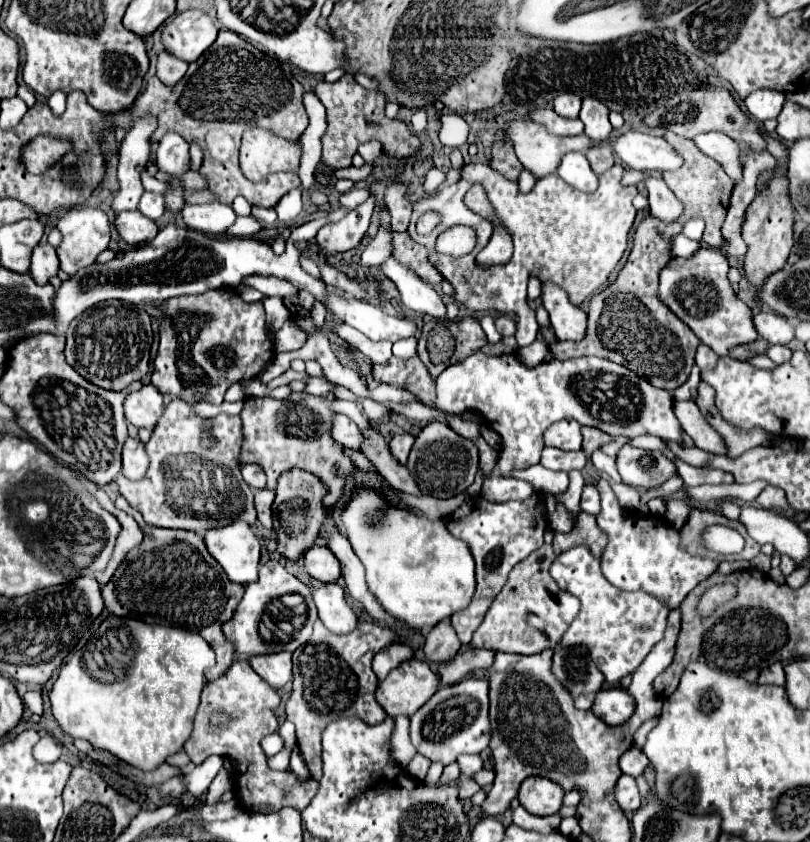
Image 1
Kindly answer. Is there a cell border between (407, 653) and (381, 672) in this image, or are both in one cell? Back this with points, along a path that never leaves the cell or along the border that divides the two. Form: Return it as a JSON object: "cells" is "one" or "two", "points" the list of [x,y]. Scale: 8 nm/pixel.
{"cells":"one","points":[[381,671]]}

